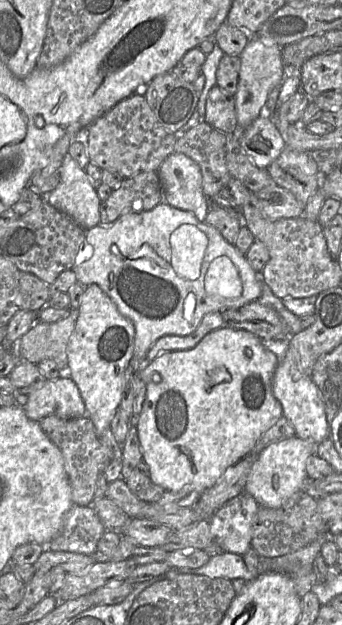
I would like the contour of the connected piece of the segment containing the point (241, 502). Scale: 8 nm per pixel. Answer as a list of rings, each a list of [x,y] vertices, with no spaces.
[[[242,492],[218,509],[210,518],[210,533],[224,552],[243,556],[251,547],[252,523],[259,505]]]

